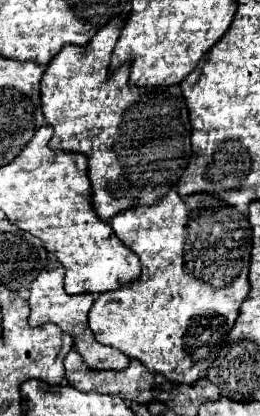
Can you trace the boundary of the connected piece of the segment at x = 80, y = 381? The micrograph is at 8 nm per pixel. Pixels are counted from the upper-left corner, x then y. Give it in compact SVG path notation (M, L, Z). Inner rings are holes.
M72 349L66 359L64 359L64 367L66 367L66 381L78 389L78 391L106 391L106 393L120 393L120 373L100 373L90 369L82 357L78 355L76 349Z

